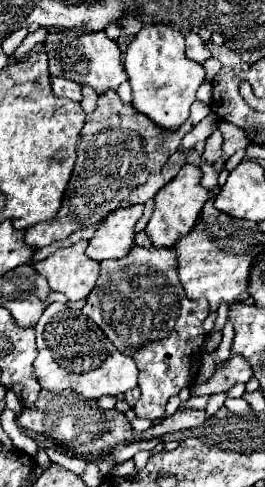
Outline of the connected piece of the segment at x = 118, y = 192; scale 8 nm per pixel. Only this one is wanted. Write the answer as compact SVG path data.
M116 92L102 94L98 98L96 110L92 114L86 114L84 128L80 130L78 158L58 214L48 222L40 222L28 228L24 232L24 244L40 250L44 246L50 246L52 242L66 240L80 228L88 228L100 222L104 216L108 216L108 212L116 210L134 188L144 184L152 174L160 172L170 154L178 150L184 134L208 114L210 108L194 102L190 108L190 116L186 118L182 128L164 130L158 124L152 124L148 116L136 112L130 104L122 104Z

